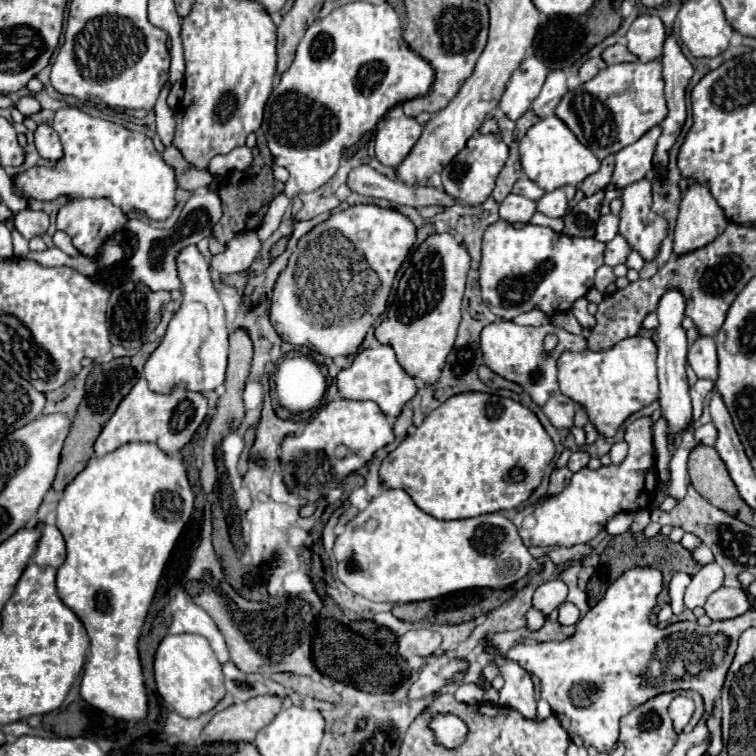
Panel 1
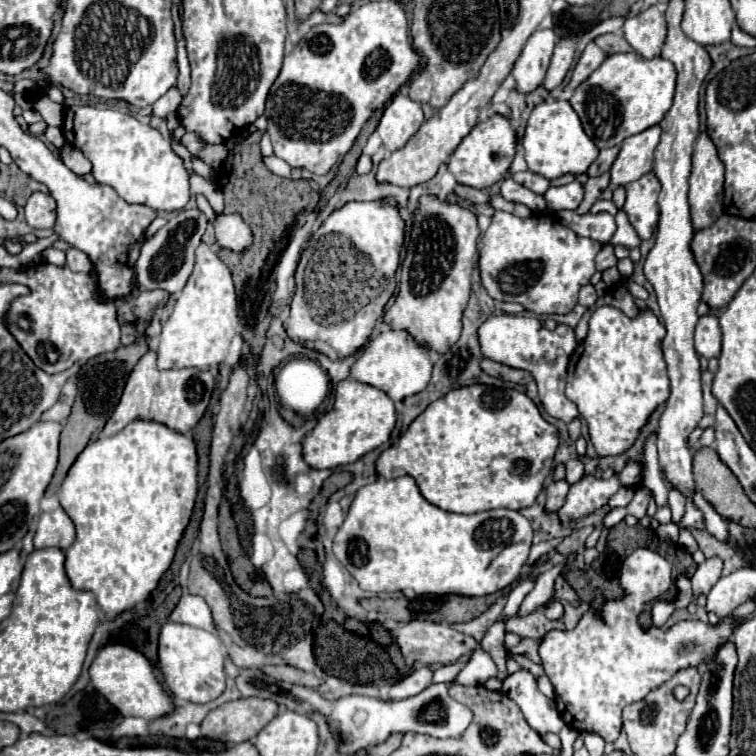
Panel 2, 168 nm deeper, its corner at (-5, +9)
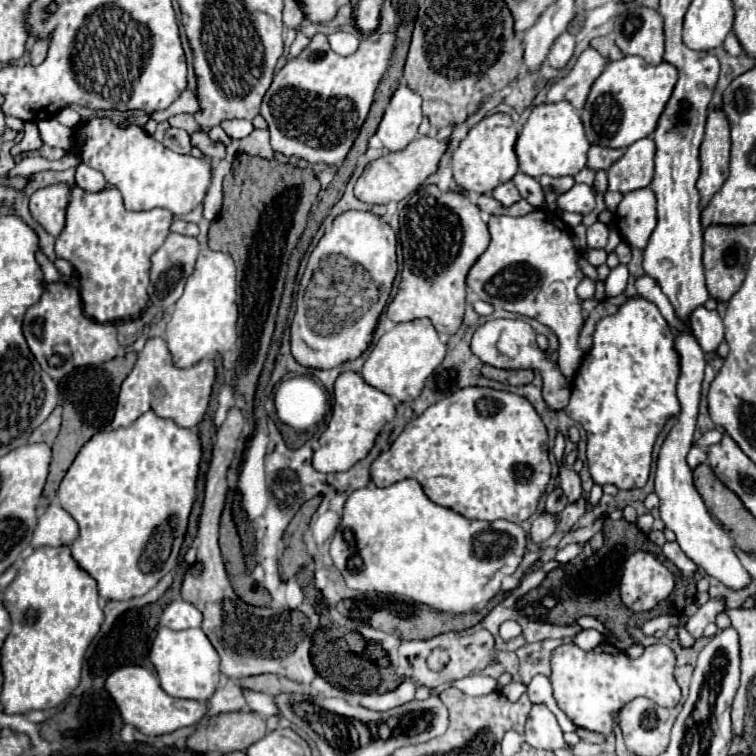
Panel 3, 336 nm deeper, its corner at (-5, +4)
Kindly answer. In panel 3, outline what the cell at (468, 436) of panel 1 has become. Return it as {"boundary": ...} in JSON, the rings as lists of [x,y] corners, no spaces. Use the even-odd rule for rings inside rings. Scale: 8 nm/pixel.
{"boundary":[[[468,386],[432,404],[422,416],[414,418],[394,440],[390,450],[382,452],[372,462],[370,476],[380,488],[392,486],[404,478],[414,478],[422,484],[432,502],[452,508],[466,518],[486,522],[504,518],[520,524],[536,512],[538,500],[550,482],[546,426],[526,398],[504,390]]]}

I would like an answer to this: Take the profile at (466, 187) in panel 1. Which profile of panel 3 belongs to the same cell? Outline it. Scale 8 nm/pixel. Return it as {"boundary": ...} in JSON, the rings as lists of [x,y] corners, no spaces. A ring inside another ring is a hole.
{"boundary":[[[508,114],[486,116],[474,128],[470,128],[468,136],[452,154],[452,172],[458,186],[468,192],[490,194],[498,184],[512,180],[518,172],[518,158],[514,154],[516,136],[518,126],[512,122]]]}

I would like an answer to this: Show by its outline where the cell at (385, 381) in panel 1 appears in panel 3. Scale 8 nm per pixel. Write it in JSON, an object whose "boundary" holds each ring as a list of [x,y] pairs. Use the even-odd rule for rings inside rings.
{"boundary":[[[418,318],[402,322],[396,324],[378,340],[378,344],[374,346],[374,350],[370,352],[368,360],[362,366],[362,378],[370,386],[386,392],[390,398],[394,398],[394,402],[414,400],[420,396],[422,384],[434,372],[434,368],[444,360],[444,356],[446,356],[446,344],[440,340],[430,320]]]}

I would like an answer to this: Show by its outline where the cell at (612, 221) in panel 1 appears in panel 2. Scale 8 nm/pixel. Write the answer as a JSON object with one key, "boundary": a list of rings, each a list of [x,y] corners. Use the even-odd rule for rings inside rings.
{"boundary":[[[560,211],[558,219],[566,223],[572,231],[578,231],[578,235],[586,235],[600,243],[608,243],[616,231],[616,221],[610,213],[578,215],[576,211]]]}

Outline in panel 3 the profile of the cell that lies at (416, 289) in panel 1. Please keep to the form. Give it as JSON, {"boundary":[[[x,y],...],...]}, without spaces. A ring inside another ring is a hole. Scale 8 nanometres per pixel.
{"boundary":[[[434,184],[420,186],[400,212],[400,244],[404,254],[404,266],[402,266],[402,280],[400,288],[394,296],[394,300],[388,304],[386,314],[394,322],[410,322],[414,318],[426,316],[432,320],[434,328],[440,334],[452,336],[464,316],[464,304],[466,304],[466,276],[472,264],[478,260],[478,256],[488,248],[490,234],[488,226],[480,216],[480,208],[472,204],[472,200],[460,192],[452,190],[440,190]]]}

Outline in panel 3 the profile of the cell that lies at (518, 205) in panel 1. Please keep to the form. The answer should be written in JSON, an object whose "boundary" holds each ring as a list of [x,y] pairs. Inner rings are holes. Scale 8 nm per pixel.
{"boundary":[[[504,182],[504,184],[496,186],[494,192],[492,192],[492,196],[494,196],[498,202],[502,202],[504,206],[512,206],[514,202],[520,200],[520,192],[516,190],[514,182]]]}

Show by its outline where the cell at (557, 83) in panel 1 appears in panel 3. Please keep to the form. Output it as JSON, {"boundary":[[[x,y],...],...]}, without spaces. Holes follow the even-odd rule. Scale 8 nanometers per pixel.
{"boundary":[[[570,32],[560,34],[554,40],[554,44],[548,52],[548,64],[554,66],[554,68],[564,68],[568,64],[568,60],[572,58],[572,54],[574,54],[574,44],[576,42],[574,42],[574,36]]]}

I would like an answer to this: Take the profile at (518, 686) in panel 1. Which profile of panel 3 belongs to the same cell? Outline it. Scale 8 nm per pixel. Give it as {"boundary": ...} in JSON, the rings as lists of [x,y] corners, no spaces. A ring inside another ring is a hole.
{"boundary":[[[544,704],[532,706],[528,720],[526,720],[524,742],[528,742],[534,748],[544,748],[544,750],[564,748],[566,742],[558,726],[558,720]]]}

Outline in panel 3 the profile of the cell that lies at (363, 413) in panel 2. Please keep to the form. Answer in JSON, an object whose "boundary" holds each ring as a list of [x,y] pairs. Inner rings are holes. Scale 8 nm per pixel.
{"boundary":[[[344,370],[334,384],[334,406],[332,418],[326,432],[320,436],[320,450],[314,452],[312,464],[318,472],[344,472],[350,470],[356,462],[368,456],[374,446],[374,440],[388,418],[396,416],[396,408],[388,394],[364,382],[360,372]]]}

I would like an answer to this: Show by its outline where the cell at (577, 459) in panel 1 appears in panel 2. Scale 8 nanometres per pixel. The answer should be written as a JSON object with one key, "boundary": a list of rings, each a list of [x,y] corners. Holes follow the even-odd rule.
{"boundary":[[[570,459],[566,463],[566,481],[576,483],[584,475],[584,463],[582,459]]]}

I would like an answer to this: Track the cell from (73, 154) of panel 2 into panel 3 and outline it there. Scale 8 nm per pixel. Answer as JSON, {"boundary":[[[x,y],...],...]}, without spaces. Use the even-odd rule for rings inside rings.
{"boundary":[[[80,164],[80,166],[78,166],[76,184],[78,184],[82,190],[86,190],[86,192],[102,192],[102,190],[106,188],[104,176],[102,176],[98,170],[94,170],[94,168],[86,166],[86,164]]]}

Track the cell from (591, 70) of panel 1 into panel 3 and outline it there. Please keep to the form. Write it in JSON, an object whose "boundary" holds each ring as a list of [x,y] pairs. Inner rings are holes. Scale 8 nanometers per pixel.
{"boundary":[[[594,48],[584,50],[578,56],[574,68],[564,78],[560,78],[558,82],[554,82],[550,86],[550,90],[546,94],[546,100],[548,102],[558,102],[560,100],[560,90],[564,90],[562,92],[564,100],[570,102],[574,108],[582,110],[594,80],[604,72],[604,68],[606,68],[606,60],[598,54],[598,50],[594,50]]]}

